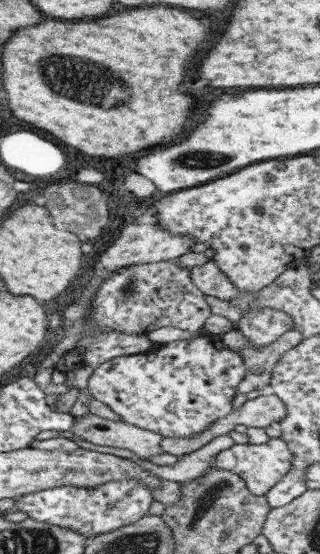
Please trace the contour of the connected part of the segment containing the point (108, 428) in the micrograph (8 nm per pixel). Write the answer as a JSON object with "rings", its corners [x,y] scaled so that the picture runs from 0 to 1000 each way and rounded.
{"rings":[[[284,744],[231,753],[219,780],[297,803],[403,810],[453,830],[506,816],[500,800],[513,791],[497,782],[441,774],[384,758],[353,760]]]}

